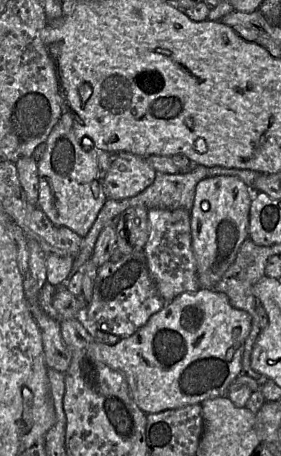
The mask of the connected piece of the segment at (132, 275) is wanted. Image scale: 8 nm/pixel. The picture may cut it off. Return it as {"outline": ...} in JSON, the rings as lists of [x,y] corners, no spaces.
{"outline":[[[141,251],[124,255],[118,262],[109,260],[99,267],[92,299],[82,317],[93,329],[124,338],[145,325],[165,304],[151,278],[146,255]]]}

